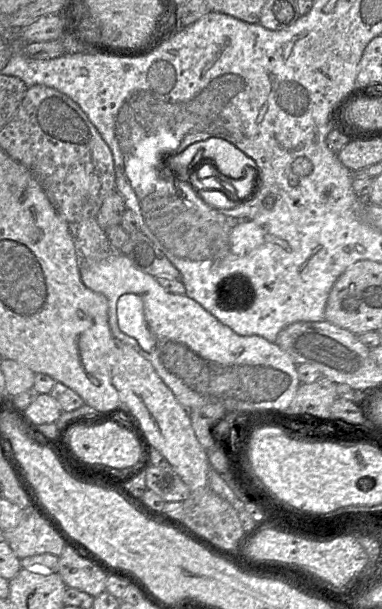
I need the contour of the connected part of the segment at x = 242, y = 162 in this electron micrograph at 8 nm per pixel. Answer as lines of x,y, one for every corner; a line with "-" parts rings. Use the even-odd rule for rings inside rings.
209,138
200,143
199,151
202,151
203,159
212,160
213,166
220,173
219,184
223,184
226,187
226,183
231,182
236,186
237,183
241,183
247,179
246,168
254,168
256,175
256,167
254,160
248,157
245,153
239,150
235,145
225,139

